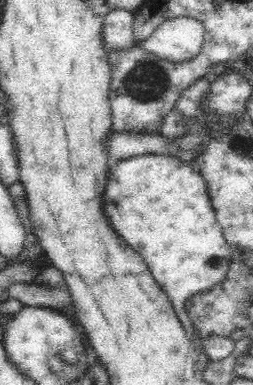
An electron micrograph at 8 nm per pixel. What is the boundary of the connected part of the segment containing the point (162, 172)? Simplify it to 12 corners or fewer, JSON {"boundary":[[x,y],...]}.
{"boundary":[[174,155],[113,161],[101,209],[184,305],[233,249],[203,176]]}

